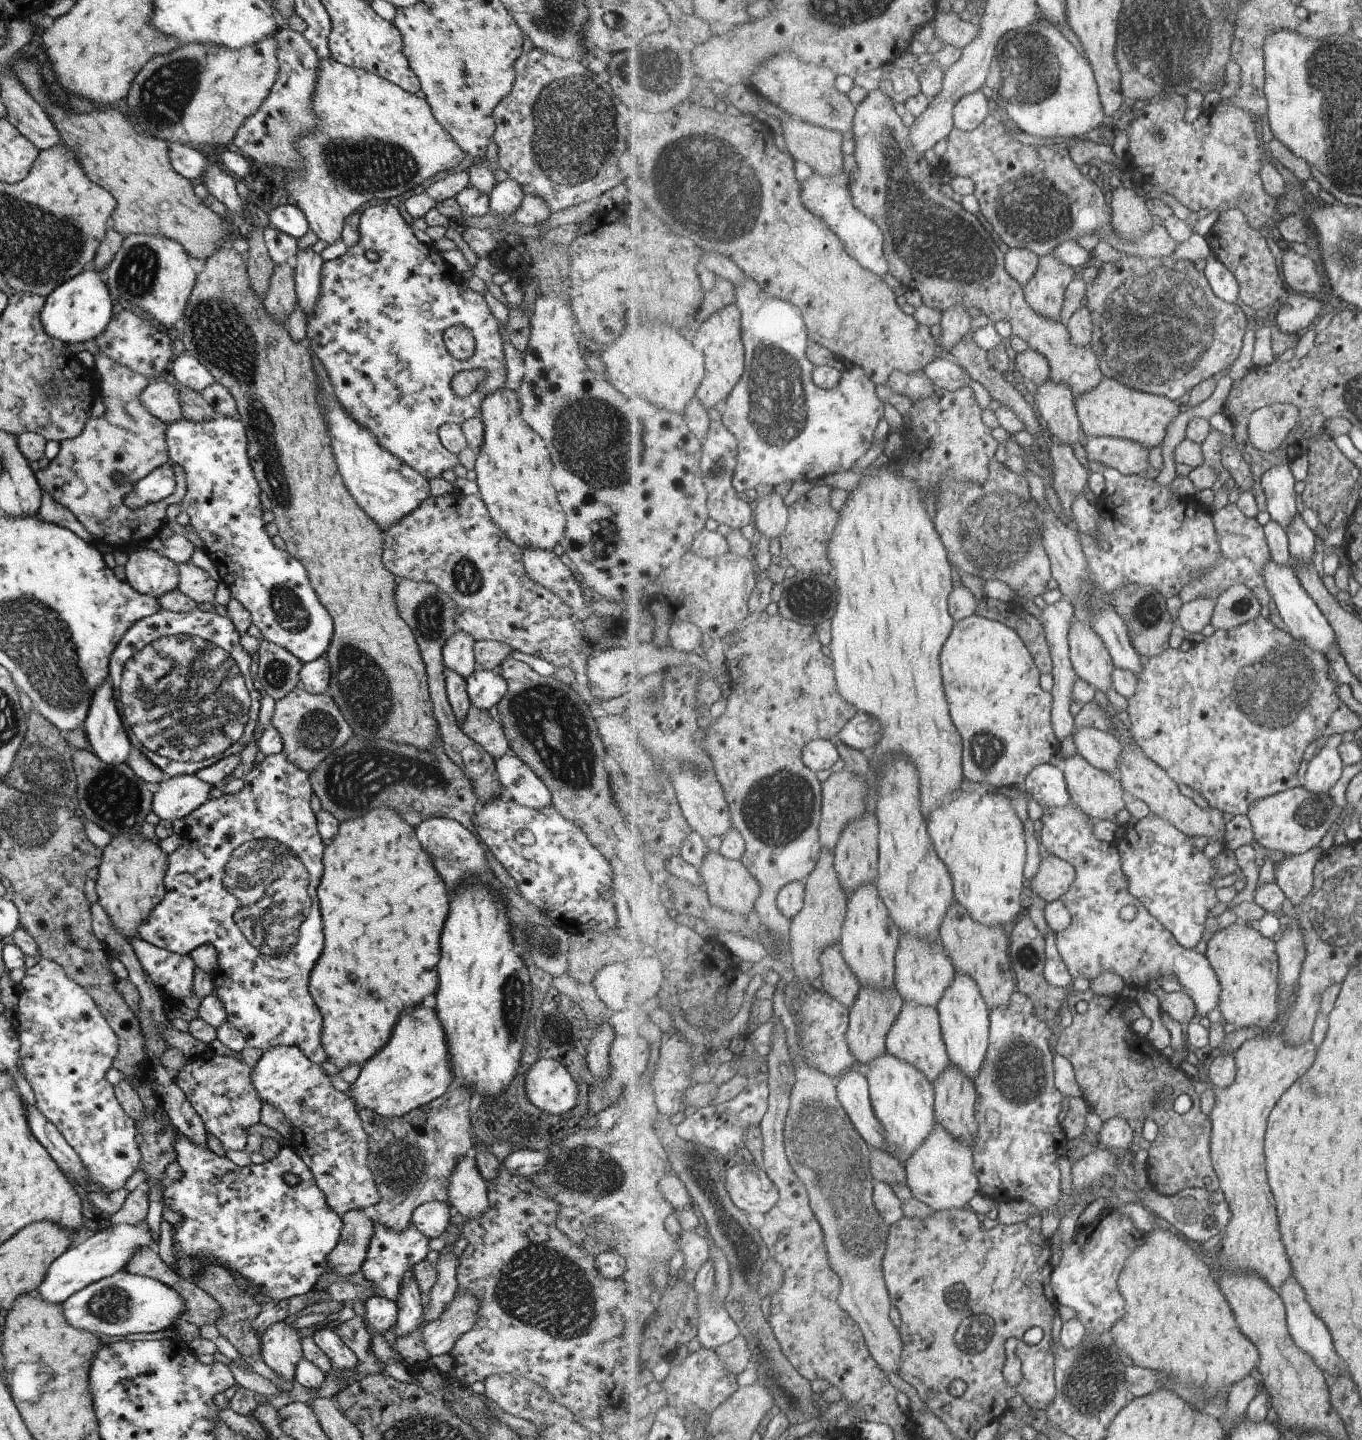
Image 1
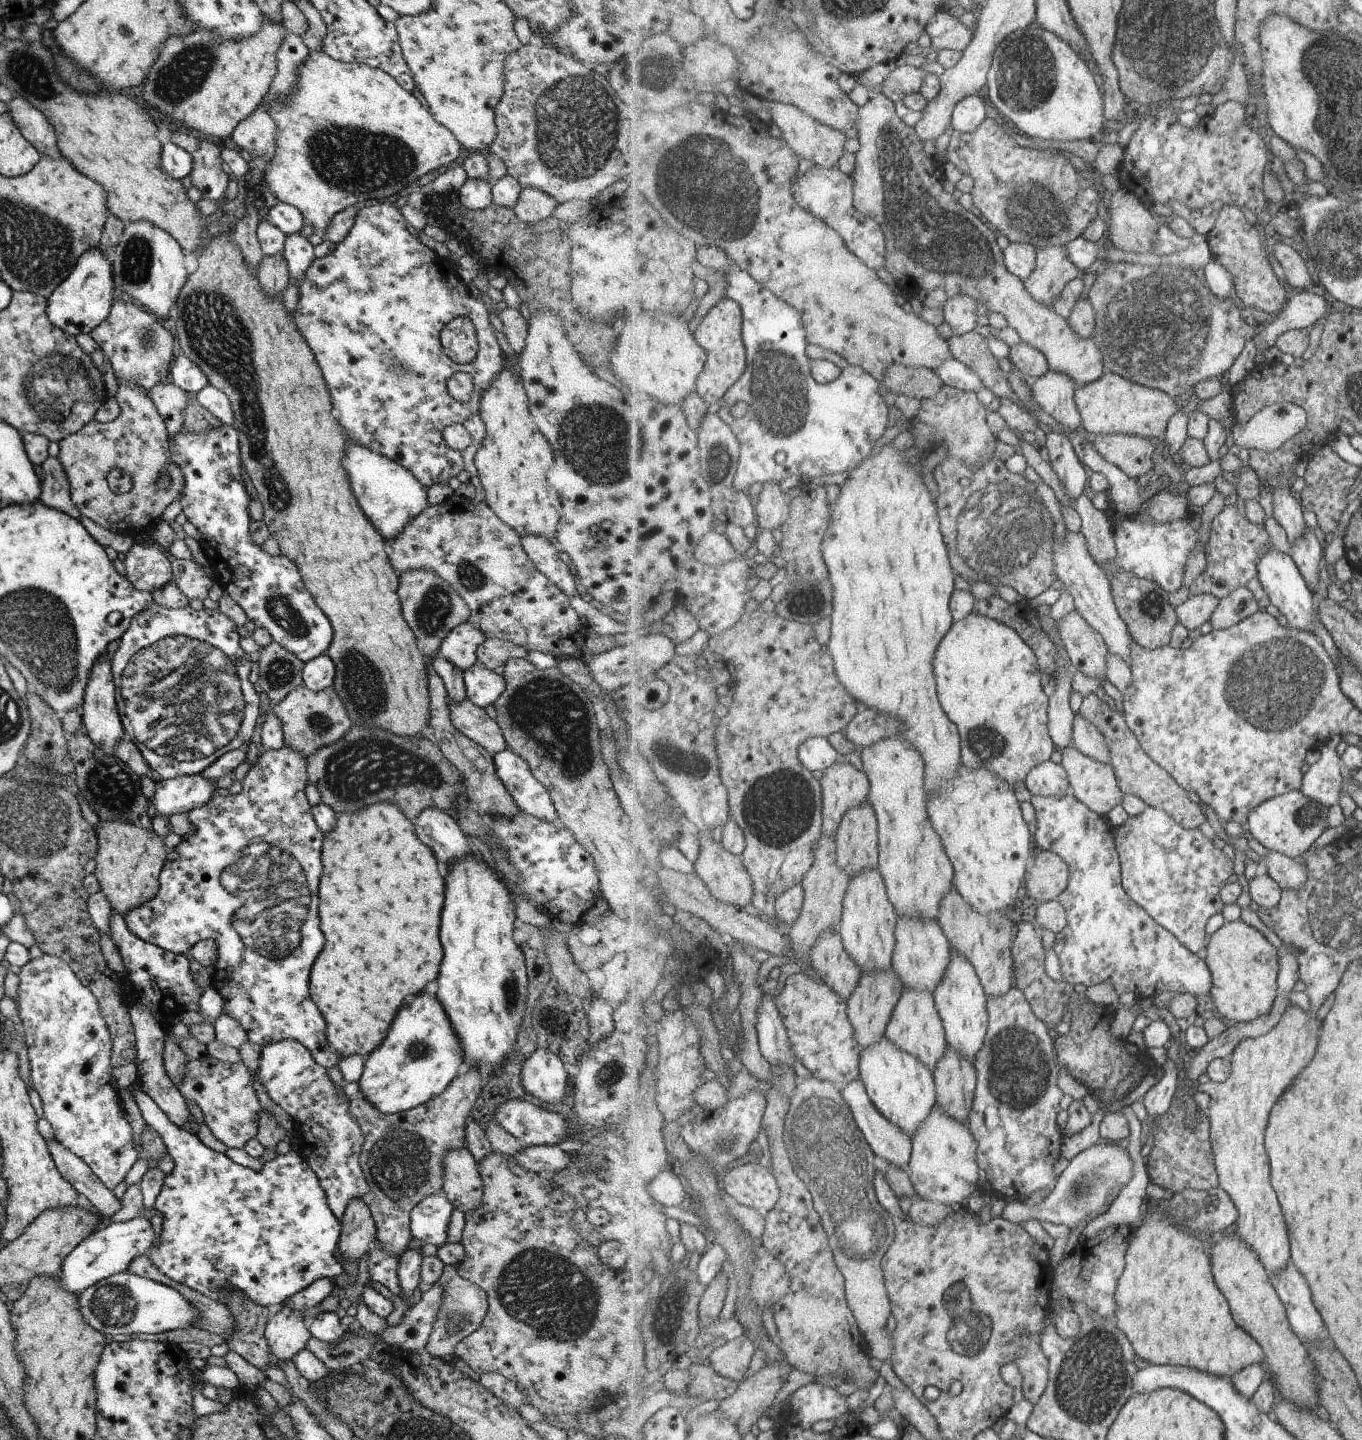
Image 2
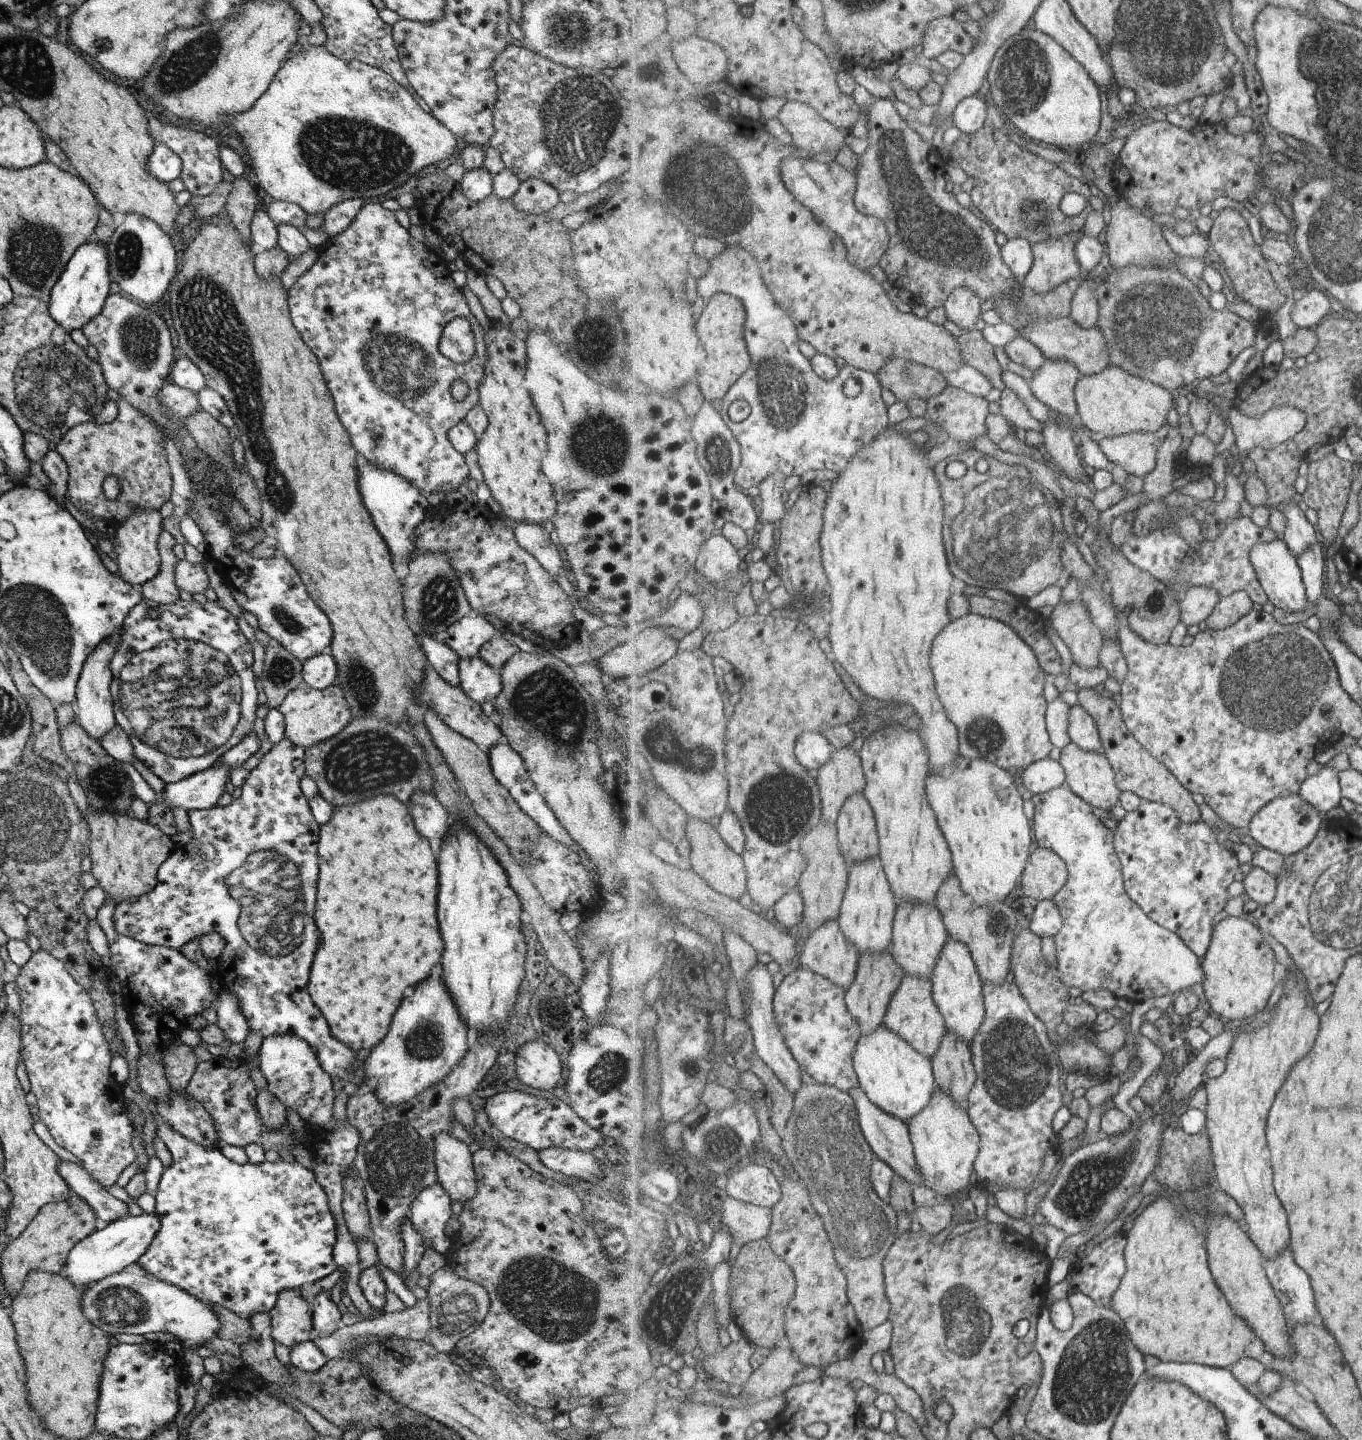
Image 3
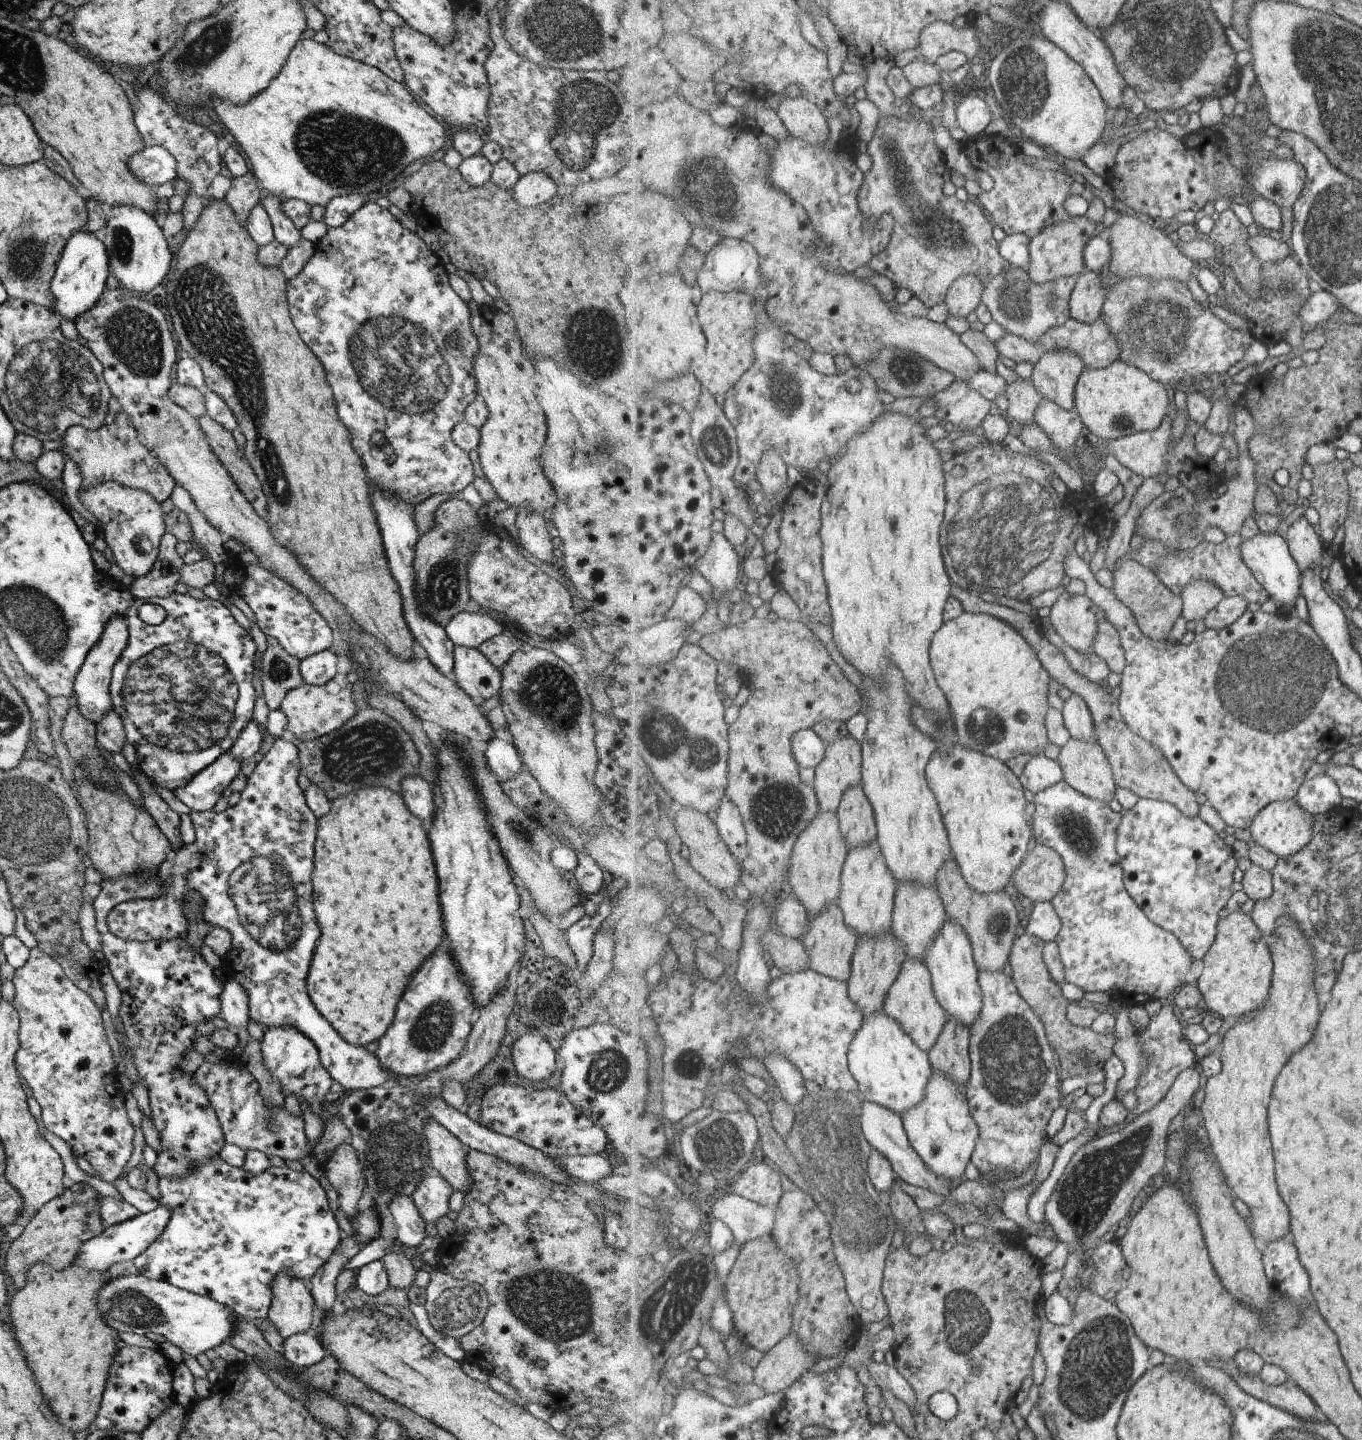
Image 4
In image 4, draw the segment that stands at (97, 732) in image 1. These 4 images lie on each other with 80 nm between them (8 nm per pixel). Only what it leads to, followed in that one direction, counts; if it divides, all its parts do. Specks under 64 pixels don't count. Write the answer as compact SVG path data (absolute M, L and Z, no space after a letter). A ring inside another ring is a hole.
M121 615L109 617L104 624L103 630L97 639L97 642L89 649L85 655L82 665L74 676L72 684L72 692L76 698L75 704L78 711L85 720L91 721L93 724L98 723L101 717L111 709L109 683L110 672L112 666L117 662L119 655L123 652L126 642L128 641L128 630L124 616Z

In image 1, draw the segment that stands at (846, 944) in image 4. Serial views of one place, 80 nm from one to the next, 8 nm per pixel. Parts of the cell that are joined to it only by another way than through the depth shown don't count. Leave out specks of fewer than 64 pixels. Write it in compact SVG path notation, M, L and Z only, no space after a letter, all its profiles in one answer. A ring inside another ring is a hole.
M842 944L829 946L821 954L821 964L823 964L823 990L851 1010L863 987L843 958Z

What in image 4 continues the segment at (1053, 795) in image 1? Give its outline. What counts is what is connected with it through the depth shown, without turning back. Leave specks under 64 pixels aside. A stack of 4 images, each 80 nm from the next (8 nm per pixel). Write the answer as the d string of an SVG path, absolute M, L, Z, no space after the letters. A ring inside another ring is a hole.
M1043 753L1033 756L1019 777L1027 790L1038 793L1063 781L1064 772L1057 758L1049 758Z

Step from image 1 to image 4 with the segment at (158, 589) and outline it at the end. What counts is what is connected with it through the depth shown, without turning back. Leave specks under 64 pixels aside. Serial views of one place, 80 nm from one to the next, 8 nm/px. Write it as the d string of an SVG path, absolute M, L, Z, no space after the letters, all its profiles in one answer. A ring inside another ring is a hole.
M99 481L96 485L91 485L88 489L82 491L78 489L76 496L81 502L81 506L97 520L99 523L99 533L104 539L106 546L112 552L114 563L132 578L140 578L151 570L158 553L160 538L165 534L164 513L161 511L161 505L154 498L141 489L132 489L123 486L115 481Z

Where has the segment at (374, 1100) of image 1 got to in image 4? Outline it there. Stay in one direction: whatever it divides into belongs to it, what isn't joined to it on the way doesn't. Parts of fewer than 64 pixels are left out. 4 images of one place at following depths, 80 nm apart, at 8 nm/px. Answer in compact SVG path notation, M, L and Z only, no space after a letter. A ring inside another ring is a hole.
M443 942L443 946L425 958L421 962L423 966L413 972L397 1001L392 1023L378 1040L378 1049L373 1052L380 1067L398 1079L448 1065L459 1056L470 1031L475 1015L474 1002L470 988L446 951L446 946Z

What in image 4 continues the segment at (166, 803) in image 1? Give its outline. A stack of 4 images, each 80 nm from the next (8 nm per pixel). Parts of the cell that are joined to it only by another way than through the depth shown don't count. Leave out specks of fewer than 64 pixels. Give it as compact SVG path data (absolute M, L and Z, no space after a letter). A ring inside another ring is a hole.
M228 750L221 753L210 765L195 774L189 783L175 790L174 796L191 811L211 810L223 789L239 772L239 762Z

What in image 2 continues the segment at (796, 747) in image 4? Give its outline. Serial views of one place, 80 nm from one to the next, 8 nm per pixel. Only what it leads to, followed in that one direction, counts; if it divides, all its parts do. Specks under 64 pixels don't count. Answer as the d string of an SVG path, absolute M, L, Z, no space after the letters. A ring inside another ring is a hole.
M824 737L809 738L808 741L801 744L799 755L804 767L813 772L815 770L825 772L841 760L837 750Z

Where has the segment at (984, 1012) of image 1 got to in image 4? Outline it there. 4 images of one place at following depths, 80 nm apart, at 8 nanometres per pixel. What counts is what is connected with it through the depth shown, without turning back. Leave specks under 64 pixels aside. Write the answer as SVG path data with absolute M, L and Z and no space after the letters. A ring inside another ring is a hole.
M946 918L940 937L936 938L936 944L928 950L924 960L932 972L932 983L936 997L944 1006L947 1014L955 1017L964 1025L971 1026L980 1017L984 998L971 939L957 921L950 921L949 918Z

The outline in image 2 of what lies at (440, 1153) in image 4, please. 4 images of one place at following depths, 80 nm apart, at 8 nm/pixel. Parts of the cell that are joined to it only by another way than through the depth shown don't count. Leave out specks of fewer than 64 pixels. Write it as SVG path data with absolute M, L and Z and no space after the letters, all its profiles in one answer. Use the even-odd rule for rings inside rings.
M466 1147L445 1152L441 1192L452 1208L463 1214L473 1212L481 1204L483 1186L477 1162Z

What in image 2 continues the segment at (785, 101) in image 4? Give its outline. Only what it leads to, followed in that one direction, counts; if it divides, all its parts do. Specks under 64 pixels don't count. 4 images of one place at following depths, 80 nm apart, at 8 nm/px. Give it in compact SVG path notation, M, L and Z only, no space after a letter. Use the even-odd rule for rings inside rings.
M777 103L768 104L772 121L782 132L782 136L787 140L792 150L800 159L807 159L813 162L813 165L820 166L823 169L835 169L837 161L845 152L845 134L835 128L829 127L818 122L803 112L801 108L793 104Z

